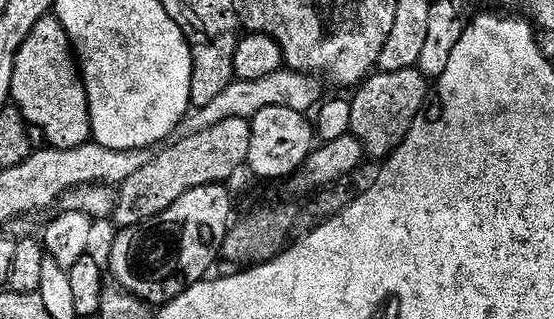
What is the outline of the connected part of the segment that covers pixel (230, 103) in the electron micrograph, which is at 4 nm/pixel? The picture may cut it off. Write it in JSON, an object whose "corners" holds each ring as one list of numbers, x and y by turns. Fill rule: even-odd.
{"corners":[[284,70,277,74,268,74,266,78,257,78,257,82,235,80,209,106,191,108,183,117,181,132,183,136,192,136,201,130,209,130,209,126,217,126,217,122,225,122,225,118,241,118,250,120,261,110,269,106,285,106,289,110,307,114,324,99,324,85,316,77,306,76,303,72]]}

